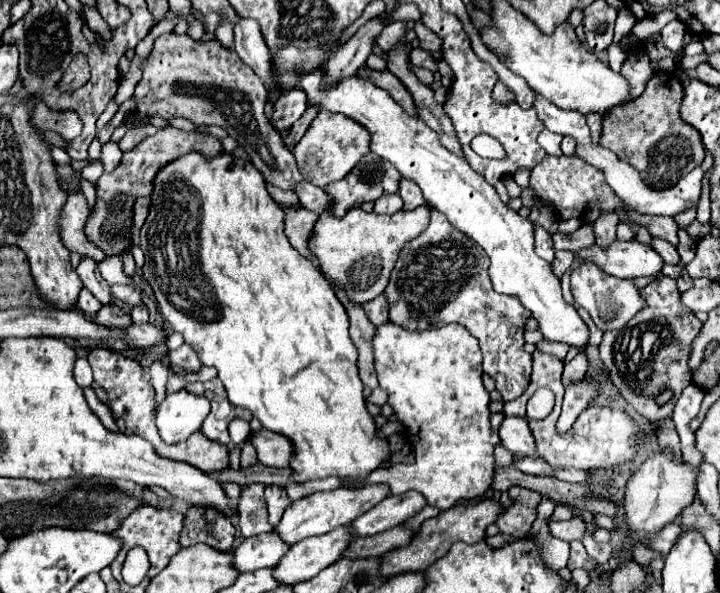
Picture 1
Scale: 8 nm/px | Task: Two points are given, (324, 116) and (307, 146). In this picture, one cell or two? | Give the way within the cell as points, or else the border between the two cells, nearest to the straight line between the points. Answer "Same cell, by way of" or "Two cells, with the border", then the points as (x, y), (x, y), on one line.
Same cell, by way of (318, 131)

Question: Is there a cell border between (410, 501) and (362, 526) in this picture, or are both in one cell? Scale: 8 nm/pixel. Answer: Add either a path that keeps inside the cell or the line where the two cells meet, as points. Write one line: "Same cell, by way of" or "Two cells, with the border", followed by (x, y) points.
Same cell, by way of (391, 511), (362, 523)

